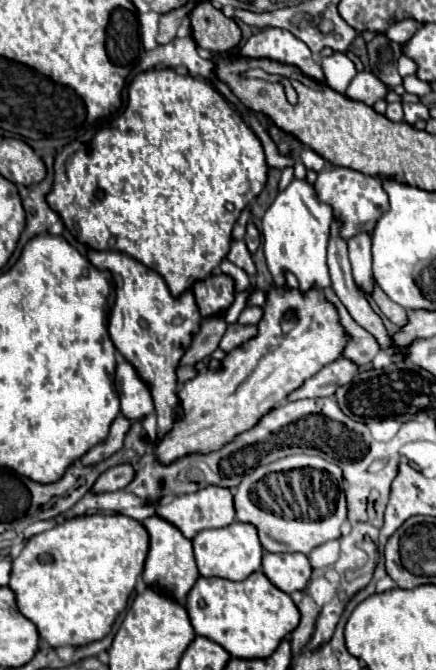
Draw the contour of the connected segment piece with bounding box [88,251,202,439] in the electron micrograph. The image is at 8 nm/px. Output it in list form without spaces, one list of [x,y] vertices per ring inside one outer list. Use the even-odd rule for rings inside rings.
[[[88,251],[88,259],[94,267],[106,269],[112,275],[112,285],[116,291],[116,303],[110,313],[110,337],[120,351],[120,355],[138,371],[142,381],[150,387],[156,415],[158,415],[158,439],[172,431],[174,421],[180,415],[178,397],[178,377],[176,369],[180,365],[186,347],[190,347],[192,337],[200,331],[202,315],[198,311],[192,291],[184,291],[178,299],[170,295],[164,279],[154,271],[146,269],[142,263],[130,259],[124,253],[112,251]]]

